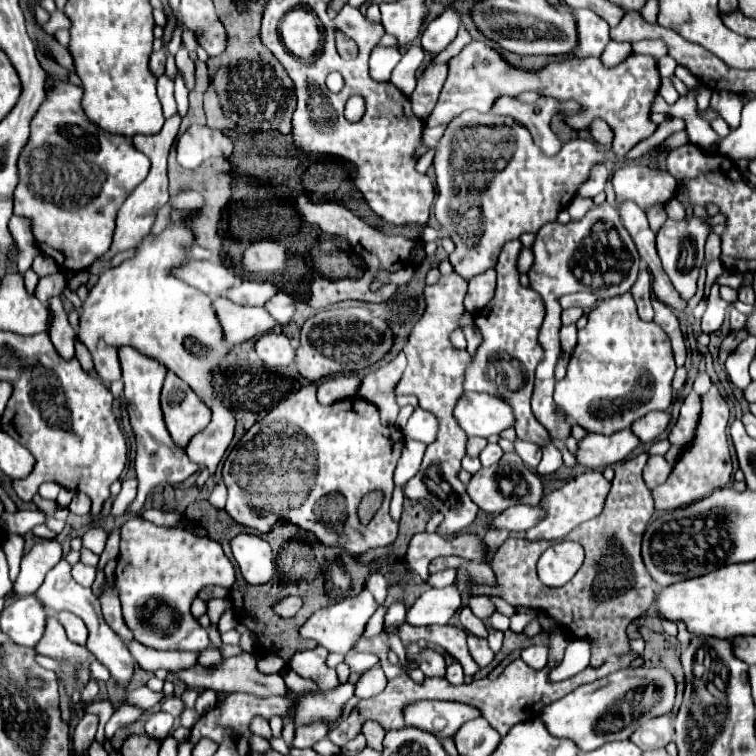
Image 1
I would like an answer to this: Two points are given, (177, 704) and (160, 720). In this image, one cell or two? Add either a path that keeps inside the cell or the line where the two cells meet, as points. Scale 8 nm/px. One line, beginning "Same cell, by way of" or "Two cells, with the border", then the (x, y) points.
Two cells, with the border (161, 708), (162, 711), (167, 711), (168, 713), (171, 713), (174, 719), (178, 720)

